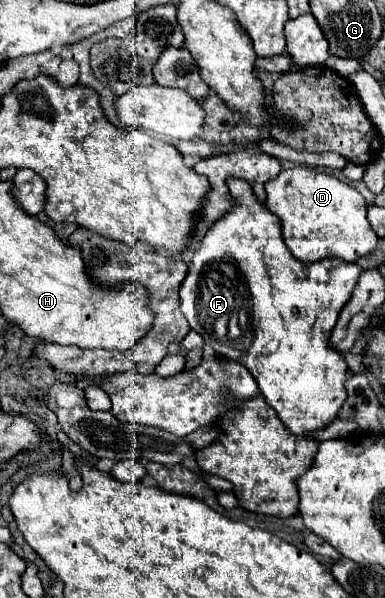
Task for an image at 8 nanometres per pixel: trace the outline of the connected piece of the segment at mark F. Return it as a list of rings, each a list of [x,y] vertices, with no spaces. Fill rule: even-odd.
[[[230,179],[228,187],[236,199],[236,207],[210,227],[206,239],[196,249],[180,287],[180,311],[190,327],[204,337],[206,345],[226,359],[242,363],[252,373],[266,403],[290,433],[310,437],[310,433],[330,425],[346,401],[348,367],[344,355],[330,351],[328,339],[362,267],[336,259],[318,263],[294,259],[282,239],[282,221],[254,199],[250,185],[242,179]]]

